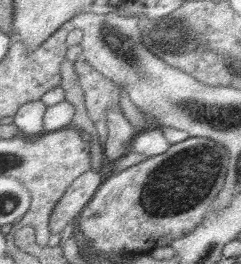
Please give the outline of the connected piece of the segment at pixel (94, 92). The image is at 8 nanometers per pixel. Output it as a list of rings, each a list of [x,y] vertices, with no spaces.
[[[83,58],[73,62],[75,72],[79,76],[83,94],[85,94],[85,108],[87,108],[87,118],[97,130],[99,144],[105,144],[107,138],[107,126],[105,126],[105,116],[107,108],[115,108],[119,104],[119,88],[113,80],[105,78],[101,72],[97,72],[93,66],[89,66]]]

